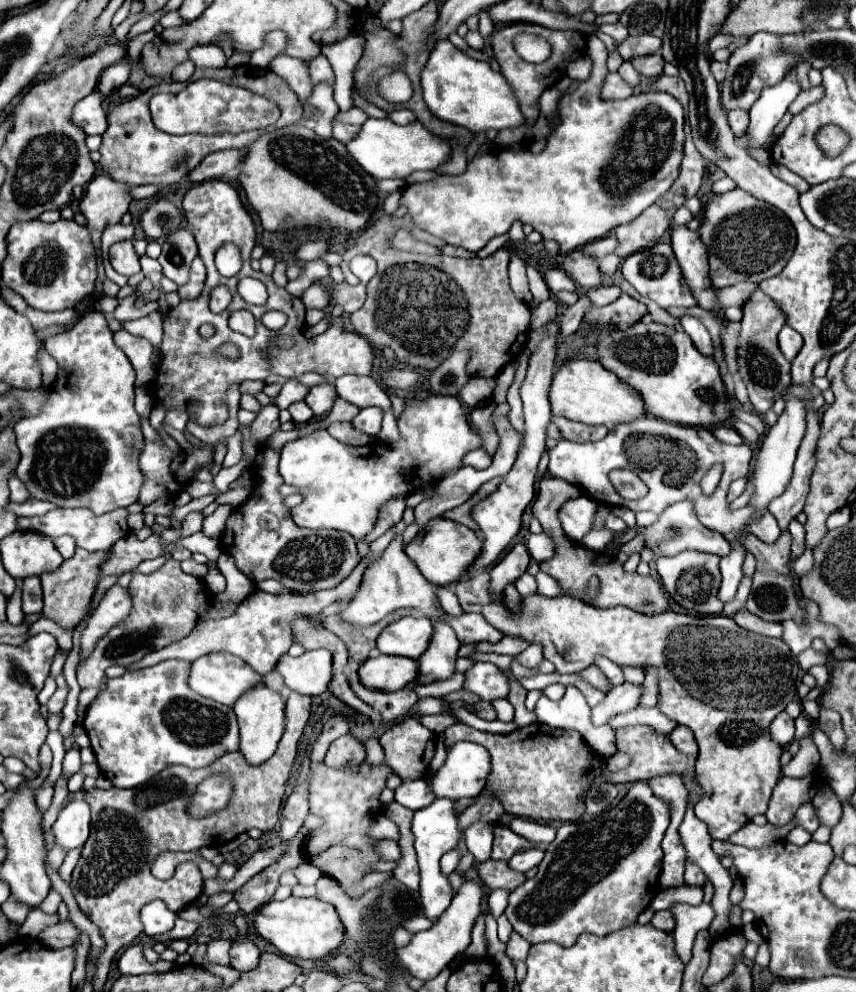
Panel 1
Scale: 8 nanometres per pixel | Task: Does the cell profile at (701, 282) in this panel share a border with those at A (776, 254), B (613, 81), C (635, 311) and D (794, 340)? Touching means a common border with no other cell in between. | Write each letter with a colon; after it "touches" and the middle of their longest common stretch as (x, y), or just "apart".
A: touches (708, 261)
B: apart
C: apart
D: apart

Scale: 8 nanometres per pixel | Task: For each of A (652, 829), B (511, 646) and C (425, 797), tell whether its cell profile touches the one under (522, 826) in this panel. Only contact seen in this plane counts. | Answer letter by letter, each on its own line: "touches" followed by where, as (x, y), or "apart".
A: touches (552, 840)
B: apart
C: apart

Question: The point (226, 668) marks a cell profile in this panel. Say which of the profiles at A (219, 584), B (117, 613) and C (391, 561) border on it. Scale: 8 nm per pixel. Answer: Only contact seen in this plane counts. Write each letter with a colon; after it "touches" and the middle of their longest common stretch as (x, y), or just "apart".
A: apart
B: apart
C: apart

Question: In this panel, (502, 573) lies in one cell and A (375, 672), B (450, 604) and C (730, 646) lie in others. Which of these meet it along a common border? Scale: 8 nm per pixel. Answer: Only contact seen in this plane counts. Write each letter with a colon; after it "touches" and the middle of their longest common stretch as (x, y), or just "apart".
A: apart
B: apart
C: touches (489, 588)

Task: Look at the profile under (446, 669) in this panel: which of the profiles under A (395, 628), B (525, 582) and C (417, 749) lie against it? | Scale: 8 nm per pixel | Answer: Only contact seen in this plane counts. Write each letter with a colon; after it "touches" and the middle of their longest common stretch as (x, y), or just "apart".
A: touches (429, 639)
B: apart
C: apart

